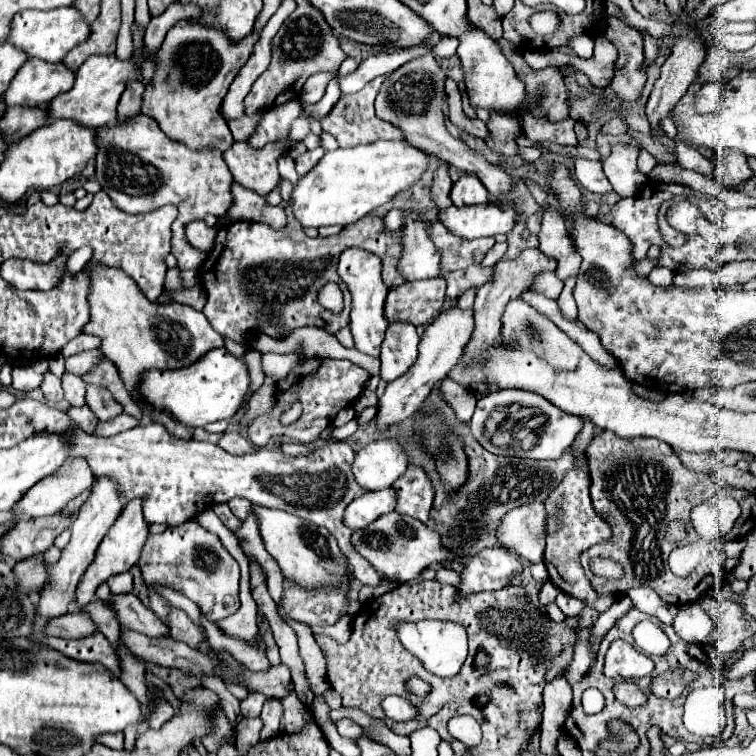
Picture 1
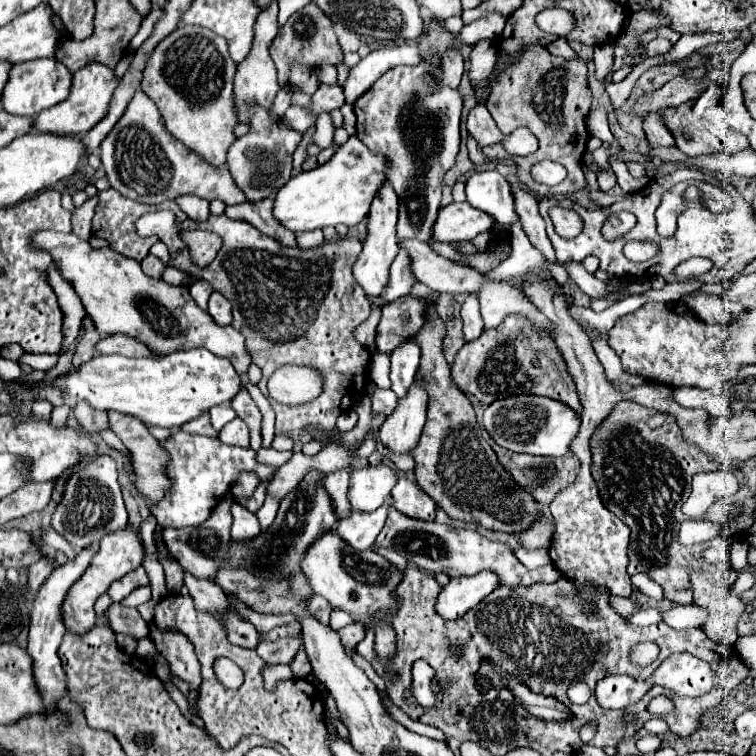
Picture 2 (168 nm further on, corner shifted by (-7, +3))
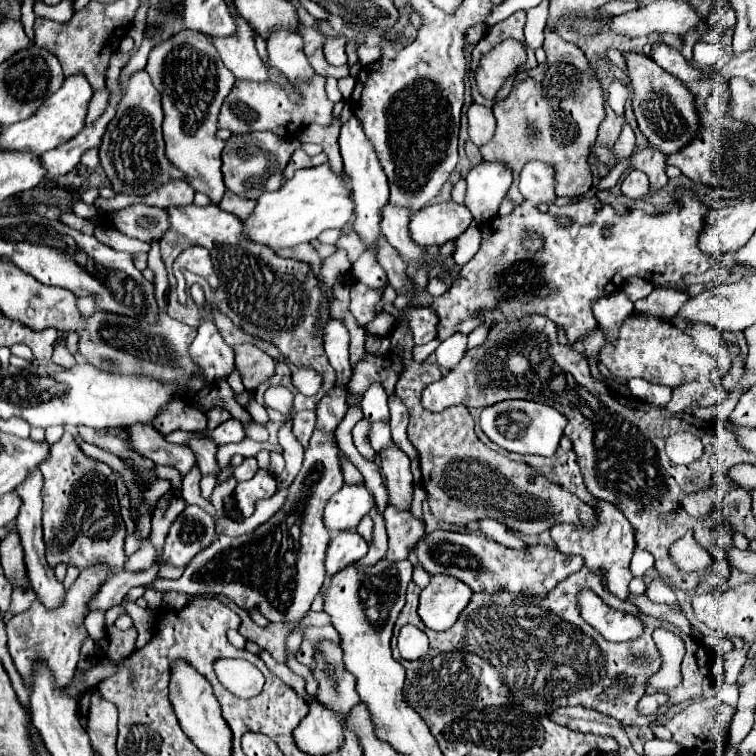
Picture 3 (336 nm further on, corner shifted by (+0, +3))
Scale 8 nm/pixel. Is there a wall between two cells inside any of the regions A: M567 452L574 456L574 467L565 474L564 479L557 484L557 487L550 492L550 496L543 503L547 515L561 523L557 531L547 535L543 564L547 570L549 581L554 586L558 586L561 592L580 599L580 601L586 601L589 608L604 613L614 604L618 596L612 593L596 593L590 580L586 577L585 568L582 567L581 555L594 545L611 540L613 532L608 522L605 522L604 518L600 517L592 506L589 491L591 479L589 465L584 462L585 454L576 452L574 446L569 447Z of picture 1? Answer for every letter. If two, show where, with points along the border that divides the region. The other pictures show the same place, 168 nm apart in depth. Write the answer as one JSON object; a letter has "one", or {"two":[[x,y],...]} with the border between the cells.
{"A":"one"}

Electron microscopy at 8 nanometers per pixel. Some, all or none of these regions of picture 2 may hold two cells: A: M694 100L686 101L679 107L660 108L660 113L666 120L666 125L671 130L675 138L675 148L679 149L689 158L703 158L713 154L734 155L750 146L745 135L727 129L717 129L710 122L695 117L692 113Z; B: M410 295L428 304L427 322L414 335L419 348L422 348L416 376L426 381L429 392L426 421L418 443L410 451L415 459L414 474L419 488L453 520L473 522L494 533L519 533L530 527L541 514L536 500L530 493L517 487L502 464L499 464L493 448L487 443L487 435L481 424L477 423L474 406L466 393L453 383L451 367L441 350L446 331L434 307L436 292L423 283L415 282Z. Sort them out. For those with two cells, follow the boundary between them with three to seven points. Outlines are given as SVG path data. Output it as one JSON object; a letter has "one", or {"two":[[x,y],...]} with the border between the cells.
{"A":"one","B":"one"}

